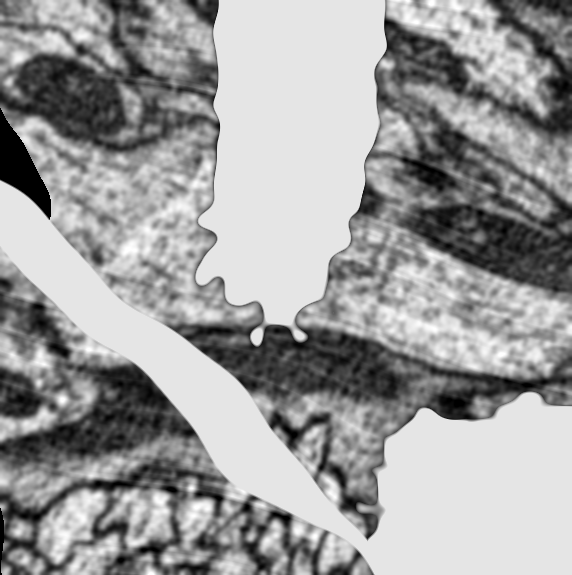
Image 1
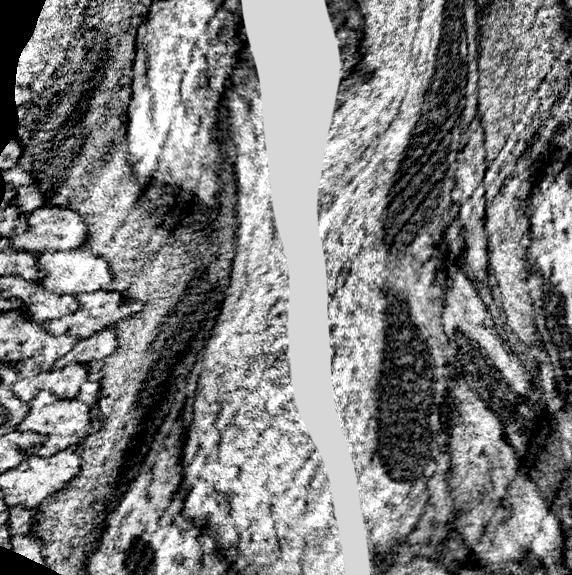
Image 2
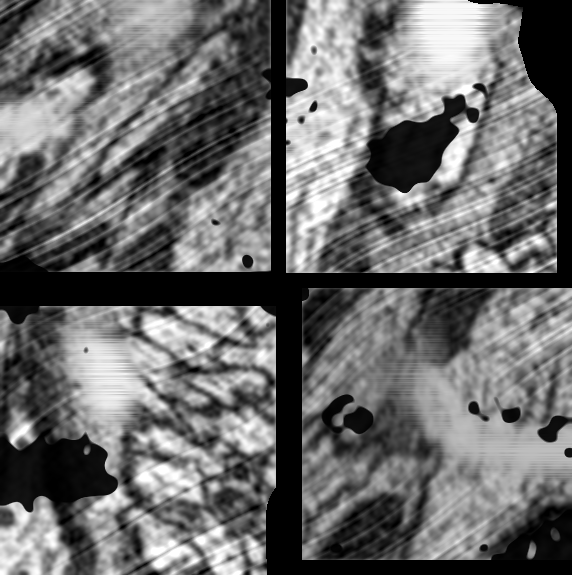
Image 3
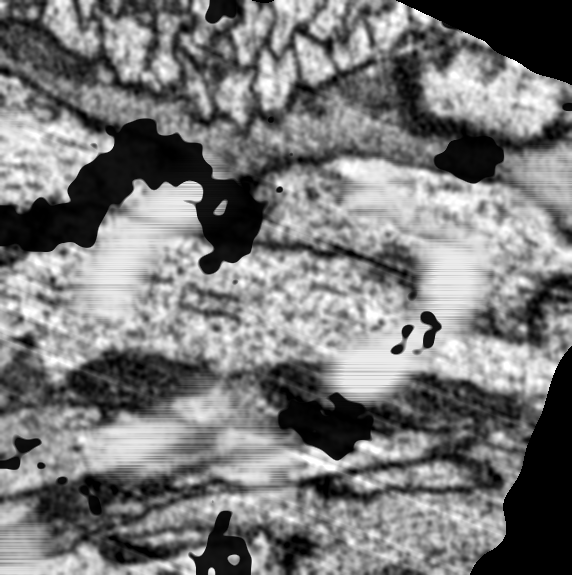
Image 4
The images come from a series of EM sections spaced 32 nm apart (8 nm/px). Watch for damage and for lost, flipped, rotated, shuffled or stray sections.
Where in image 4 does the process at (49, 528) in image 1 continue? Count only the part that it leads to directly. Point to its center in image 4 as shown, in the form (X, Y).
(59, 13)

